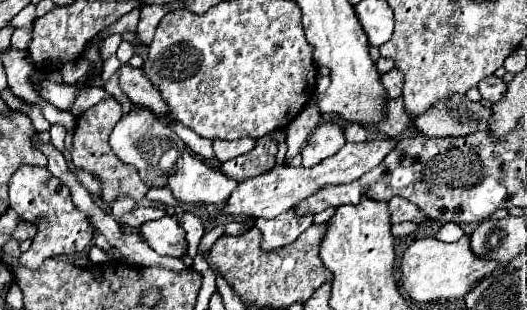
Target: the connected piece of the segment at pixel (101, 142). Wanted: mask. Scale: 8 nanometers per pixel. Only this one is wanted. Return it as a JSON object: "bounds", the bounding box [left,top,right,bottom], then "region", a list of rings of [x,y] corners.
{"bounds":[72,99,148,209],"region":[[[104,99],[90,107],[86,113],[78,117],[76,129],[74,129],[74,151],[72,151],[72,163],[88,173],[92,173],[100,181],[100,201],[110,209],[112,203],[120,197],[130,197],[132,201],[142,201],[142,197],[148,191],[148,185],[144,185],[138,177],[136,169],[130,169],[130,165],[122,165],[118,157],[114,157],[110,145],[108,145],[108,135],[112,127],[118,123],[122,117],[122,107],[114,99]]]}

